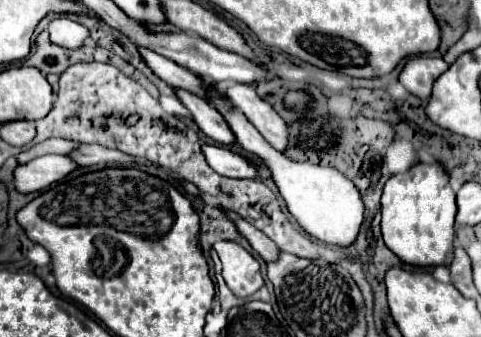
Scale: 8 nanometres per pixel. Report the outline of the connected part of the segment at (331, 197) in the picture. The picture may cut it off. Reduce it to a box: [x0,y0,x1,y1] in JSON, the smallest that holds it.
[204,81,364,247]

